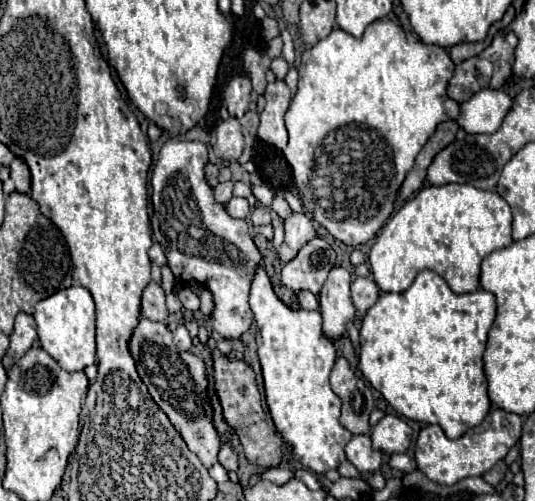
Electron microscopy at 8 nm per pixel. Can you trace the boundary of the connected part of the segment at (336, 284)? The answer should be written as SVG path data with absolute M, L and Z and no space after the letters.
M333 266L319 294L323 332L331 340L339 338L345 332L345 322L351 320L355 314L355 308L349 300L349 284L349 270L343 266Z

